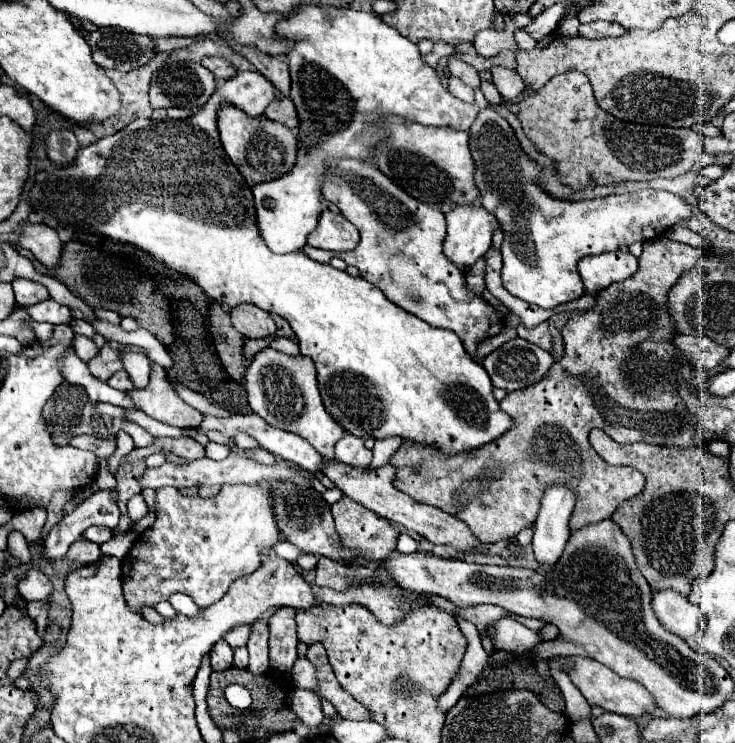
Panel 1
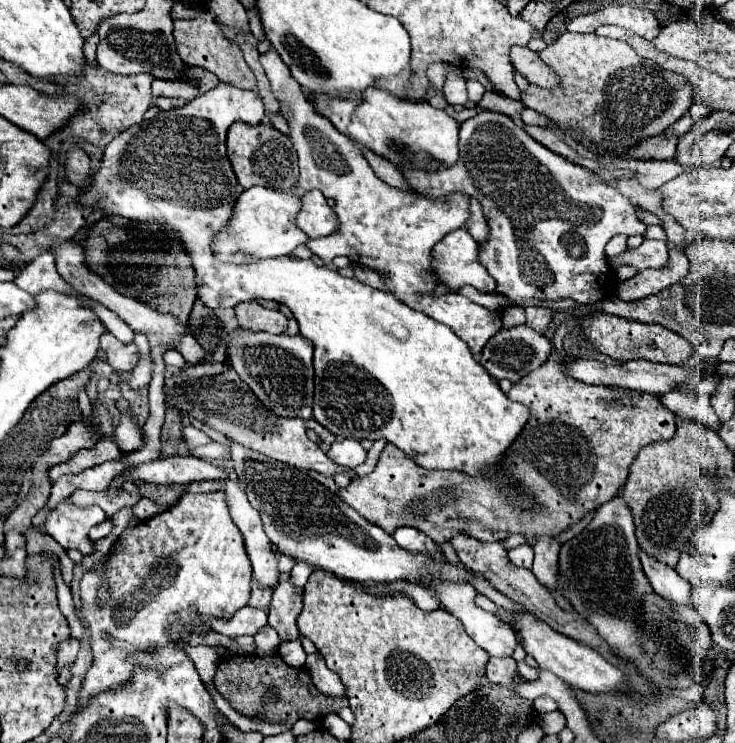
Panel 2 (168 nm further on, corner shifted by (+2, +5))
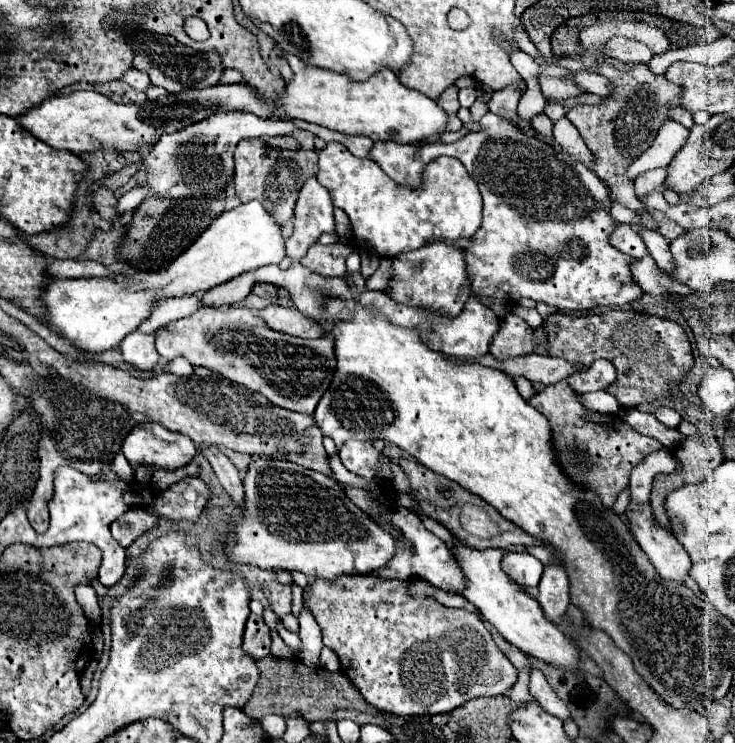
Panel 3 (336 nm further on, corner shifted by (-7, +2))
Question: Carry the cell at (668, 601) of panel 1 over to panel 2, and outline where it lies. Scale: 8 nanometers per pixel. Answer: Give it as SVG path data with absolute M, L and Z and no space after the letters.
M640 551L642 569L656 595L668 599L672 605L692 605L692 589L686 579L682 579L674 569L664 567L654 557Z

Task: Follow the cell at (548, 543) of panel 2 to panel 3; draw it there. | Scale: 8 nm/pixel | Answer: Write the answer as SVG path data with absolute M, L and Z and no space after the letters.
M551 564L543 570L543 578L537 586L535 598L545 618L551 620L555 626L559 626L569 606L569 578L561 566Z

